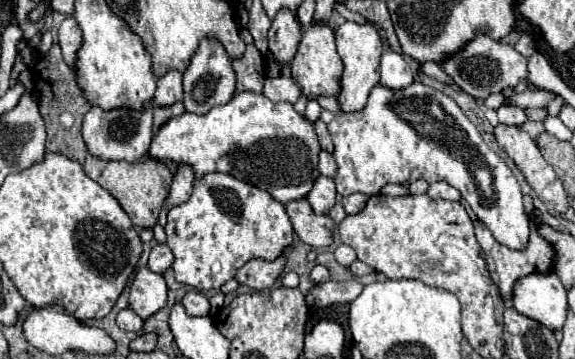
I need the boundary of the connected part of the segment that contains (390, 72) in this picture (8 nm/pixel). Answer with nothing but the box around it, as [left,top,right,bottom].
[379,51,415,89]

